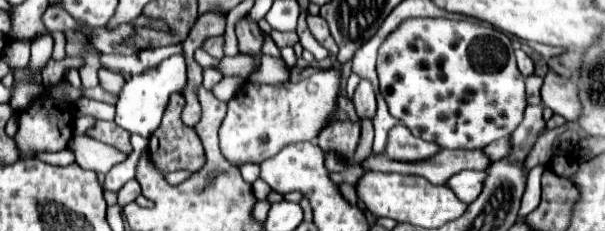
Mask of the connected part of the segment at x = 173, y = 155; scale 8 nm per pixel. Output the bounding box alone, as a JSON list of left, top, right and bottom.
[148,93,206,173]

